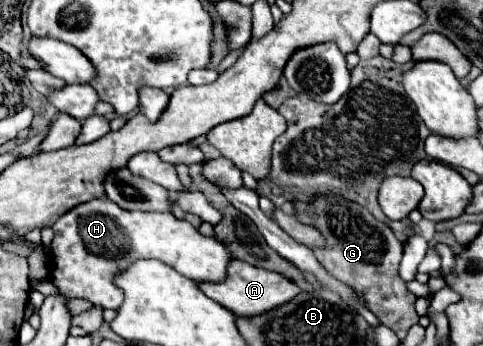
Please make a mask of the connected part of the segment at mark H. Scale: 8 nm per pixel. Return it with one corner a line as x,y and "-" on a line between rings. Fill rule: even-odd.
101,197
93,199
87,203
81,203
61,215
57,219
55,227
55,237
51,243
51,283
59,289
61,295
67,299
87,299
91,305
103,307
103,309
117,309
123,303
123,293
113,285
111,277
117,271
123,271
137,259
157,259
163,261
165,265
173,267
181,275
201,283
201,281
223,281
227,275
227,265
231,261
229,251
225,249
223,243
219,243
215,237
203,237
191,223
181,221
173,217
171,213
159,213
159,211
125,211
119,205
115,205
111,199

